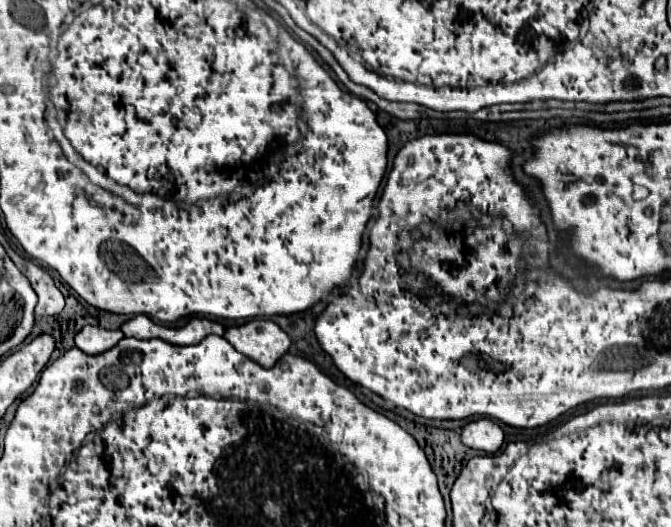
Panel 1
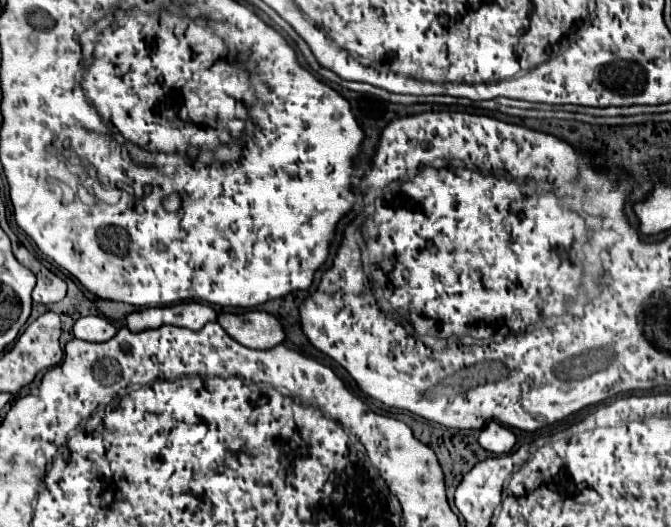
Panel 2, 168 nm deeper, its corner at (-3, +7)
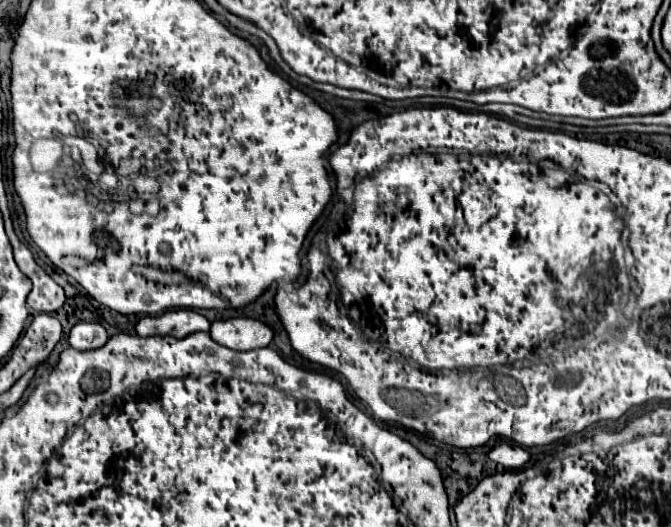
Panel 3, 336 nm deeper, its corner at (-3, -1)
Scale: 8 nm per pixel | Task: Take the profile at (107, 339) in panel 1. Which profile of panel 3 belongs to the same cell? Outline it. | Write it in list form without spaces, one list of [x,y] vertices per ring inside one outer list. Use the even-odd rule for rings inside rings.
[[[79,322],[71,328],[69,344],[77,350],[95,350],[109,340],[105,328],[97,322]]]

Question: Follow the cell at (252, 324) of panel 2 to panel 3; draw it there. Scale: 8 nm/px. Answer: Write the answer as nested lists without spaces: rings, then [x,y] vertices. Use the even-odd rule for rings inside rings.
[[[229,318],[211,324],[211,338],[231,350],[257,350],[269,346],[273,332],[267,324],[253,318]]]

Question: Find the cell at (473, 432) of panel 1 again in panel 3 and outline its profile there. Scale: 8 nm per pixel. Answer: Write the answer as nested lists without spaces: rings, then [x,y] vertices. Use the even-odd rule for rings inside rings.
[[[497,440],[495,448],[489,452],[489,458],[505,468],[521,468],[529,462],[529,452],[521,446],[513,446],[511,442]]]

